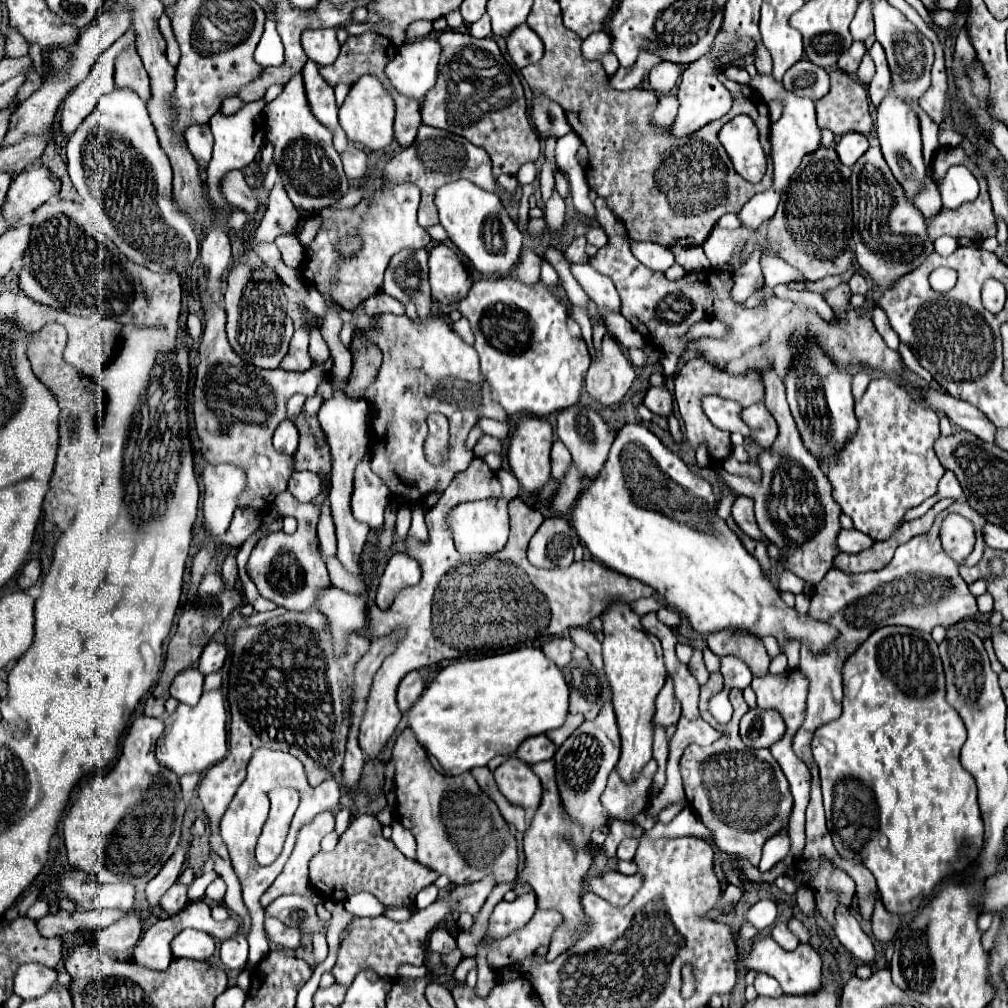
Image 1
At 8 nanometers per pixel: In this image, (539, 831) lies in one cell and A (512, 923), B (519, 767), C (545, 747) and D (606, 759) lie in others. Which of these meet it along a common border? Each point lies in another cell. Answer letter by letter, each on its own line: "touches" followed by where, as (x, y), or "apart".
A: touches (535, 896)
B: touches (540, 785)
C: touches (541, 761)
D: touches (561, 801)

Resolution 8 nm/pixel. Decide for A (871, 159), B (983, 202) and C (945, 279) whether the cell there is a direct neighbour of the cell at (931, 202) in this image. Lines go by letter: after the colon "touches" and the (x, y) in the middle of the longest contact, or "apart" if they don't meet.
A: touches (920, 212)
B: touches (935, 216)
C: apart

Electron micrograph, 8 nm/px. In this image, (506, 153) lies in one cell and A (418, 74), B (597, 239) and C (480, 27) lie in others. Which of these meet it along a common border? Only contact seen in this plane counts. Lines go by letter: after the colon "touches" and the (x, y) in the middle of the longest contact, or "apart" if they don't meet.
A: touches (436, 72)
B: apart
C: touches (477, 37)

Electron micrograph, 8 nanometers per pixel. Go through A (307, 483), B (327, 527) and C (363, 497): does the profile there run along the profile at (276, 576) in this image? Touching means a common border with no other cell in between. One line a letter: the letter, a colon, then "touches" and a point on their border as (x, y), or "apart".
A: touches (296, 498)
B: touches (317, 535)
C: apart

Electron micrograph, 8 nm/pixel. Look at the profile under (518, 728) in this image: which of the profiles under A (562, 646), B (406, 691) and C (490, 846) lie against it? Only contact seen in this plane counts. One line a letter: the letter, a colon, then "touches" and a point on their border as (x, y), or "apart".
A: touches (550, 659)
B: touches (418, 698)
C: touches (418, 741)

